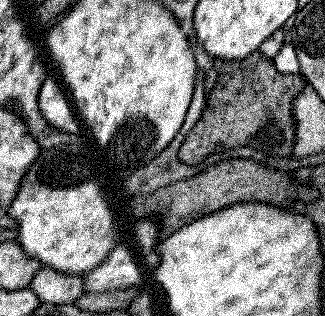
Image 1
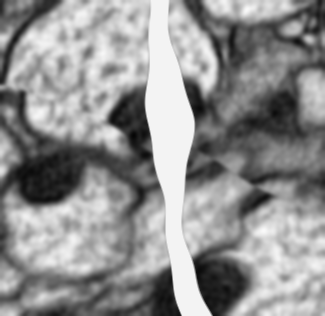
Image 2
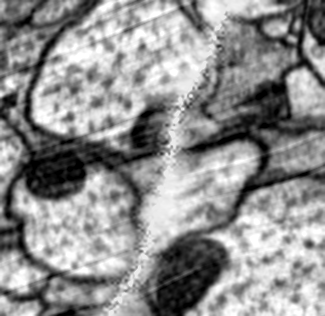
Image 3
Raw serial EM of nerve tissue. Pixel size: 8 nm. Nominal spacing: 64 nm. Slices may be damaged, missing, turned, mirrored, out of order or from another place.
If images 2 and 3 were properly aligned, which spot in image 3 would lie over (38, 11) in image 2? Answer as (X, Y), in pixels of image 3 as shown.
(69, 25)

